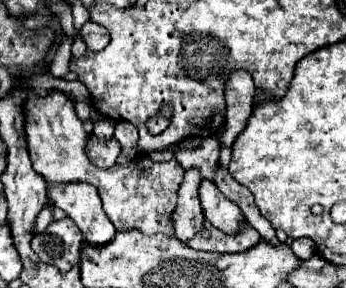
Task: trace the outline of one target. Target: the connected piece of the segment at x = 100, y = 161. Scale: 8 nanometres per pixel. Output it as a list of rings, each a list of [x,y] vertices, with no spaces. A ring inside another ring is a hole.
[[[90,135],[90,141],[88,141],[88,149],[86,149],[90,161],[94,165],[98,165],[98,167],[114,165],[114,161],[118,159],[120,151],[122,151],[122,147],[114,137],[110,141],[98,141],[92,135]]]

